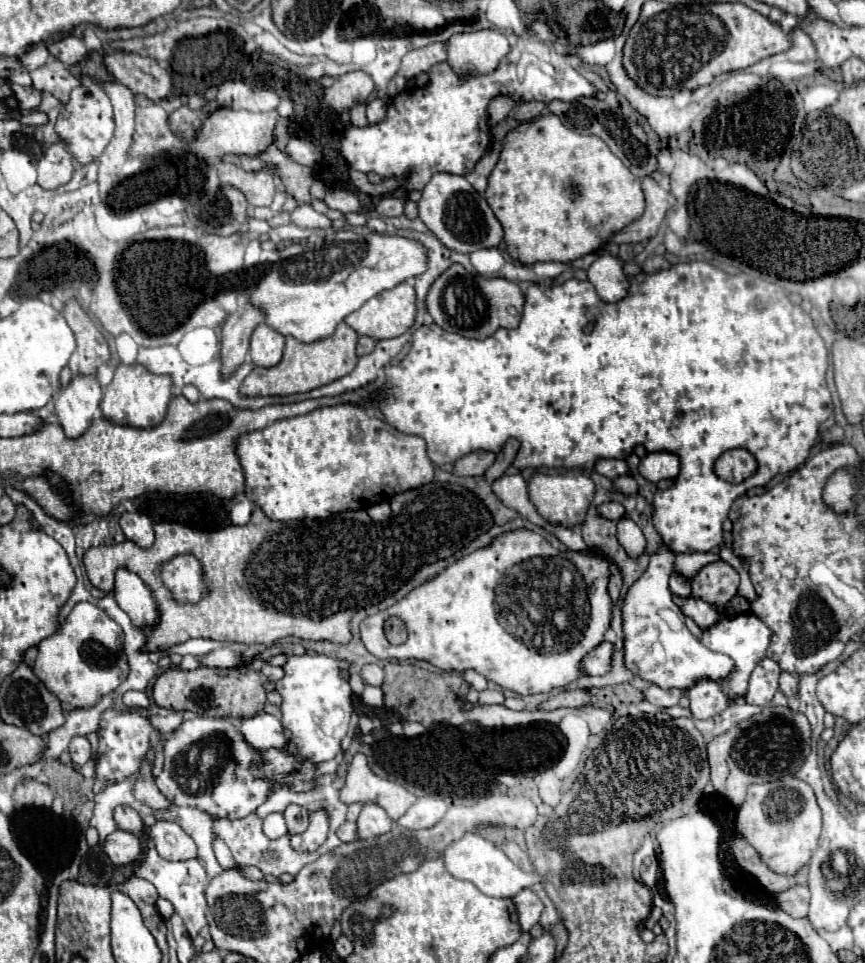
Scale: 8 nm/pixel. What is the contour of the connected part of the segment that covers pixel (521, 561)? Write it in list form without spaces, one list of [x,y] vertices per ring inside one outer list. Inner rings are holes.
[[[530,529],[506,531],[494,537],[490,545],[472,551],[412,589],[392,607],[366,617],[360,623],[360,637],[366,649],[378,659],[420,659],[442,671],[460,673],[474,669],[516,695],[550,693],[556,687],[576,681],[582,675],[578,669],[582,657],[602,643],[612,617],[608,577],[610,563],[598,551],[592,557],[574,551],[556,555],[556,549],[544,537]],[[392,615],[400,617],[408,629],[408,639],[400,647],[384,643],[382,623]]]

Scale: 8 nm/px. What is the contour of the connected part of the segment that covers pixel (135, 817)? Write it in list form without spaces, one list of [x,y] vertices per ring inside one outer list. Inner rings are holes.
[[[116,807],[114,811],[114,821],[118,825],[118,829],[134,833],[134,835],[142,835],[144,833],[144,823],[138,811],[134,811],[132,807]]]

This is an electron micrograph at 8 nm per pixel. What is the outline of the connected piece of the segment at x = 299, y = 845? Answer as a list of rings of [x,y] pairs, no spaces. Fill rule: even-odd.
[[[324,809],[310,813],[310,827],[300,833],[300,835],[292,835],[294,841],[294,849],[298,851],[314,851],[318,849],[328,835],[328,815]]]

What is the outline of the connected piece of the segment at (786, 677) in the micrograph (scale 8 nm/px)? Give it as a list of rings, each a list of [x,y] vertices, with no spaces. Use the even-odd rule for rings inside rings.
[[[782,673],[780,675],[780,691],[790,697],[798,691],[798,675],[792,675],[792,673]]]

